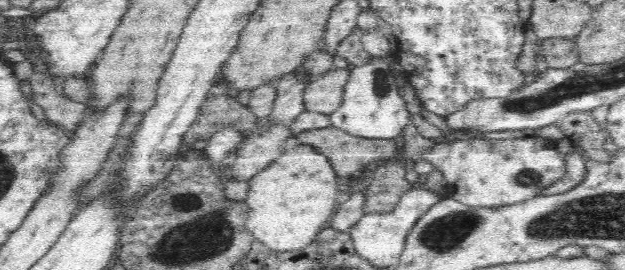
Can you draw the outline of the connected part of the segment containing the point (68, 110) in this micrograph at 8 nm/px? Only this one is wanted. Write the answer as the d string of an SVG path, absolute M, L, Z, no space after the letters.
M38 71L29 78L33 100L43 108L47 120L71 133L77 130L79 122L85 118L88 105L75 102L55 90L53 78L46 72Z

